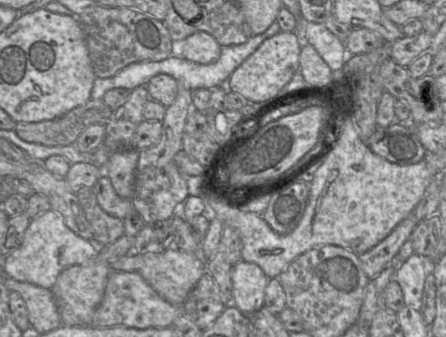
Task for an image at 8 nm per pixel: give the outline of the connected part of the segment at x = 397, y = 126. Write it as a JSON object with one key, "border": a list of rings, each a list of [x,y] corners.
{"border":[[[411,113],[409,119],[405,121],[394,121],[388,127],[377,127],[374,133],[368,139],[368,147],[371,149],[373,153],[376,155],[388,160],[389,162],[398,164],[398,165],[410,165],[415,164],[424,159],[426,155],[426,150],[420,143],[417,135],[415,134],[415,125],[411,119]]]}

